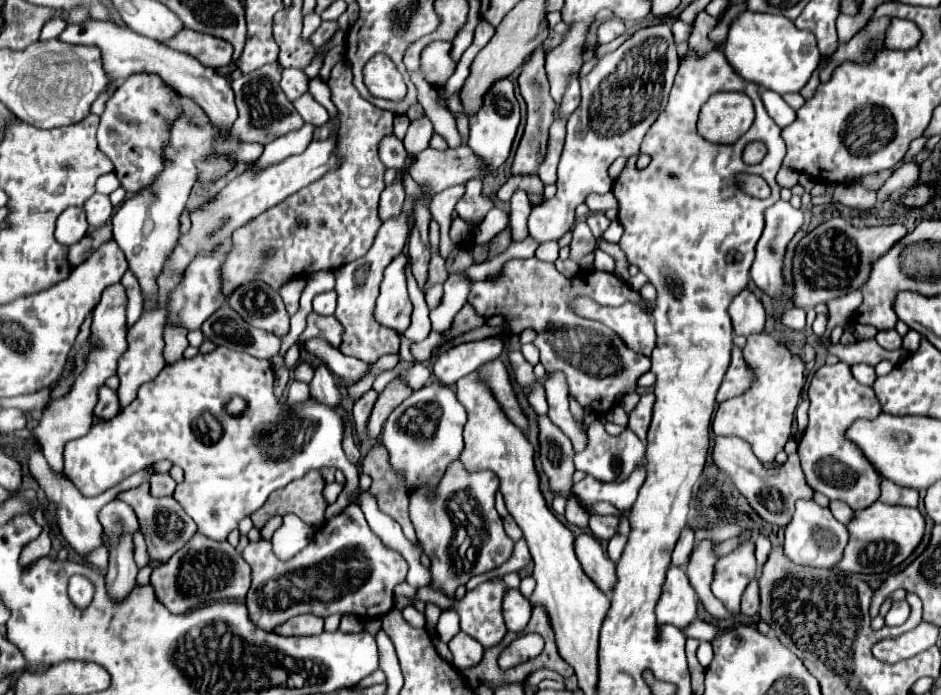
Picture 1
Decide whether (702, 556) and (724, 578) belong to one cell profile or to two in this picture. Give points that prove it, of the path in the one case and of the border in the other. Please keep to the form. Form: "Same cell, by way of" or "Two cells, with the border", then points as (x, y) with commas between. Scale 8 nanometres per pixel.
Two cells, with the border (720, 558), (715, 565), (712, 592), (735, 618)

